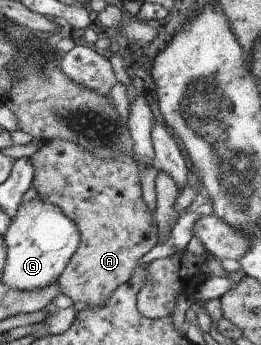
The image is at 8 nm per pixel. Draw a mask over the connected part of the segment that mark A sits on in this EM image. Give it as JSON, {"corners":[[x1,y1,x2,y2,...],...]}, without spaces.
{"corners":[[49,139,29,157,33,164,33,180,30,186,37,191,36,198,41,202,55,204,61,213,77,228,80,240,77,249,69,258,56,286,59,293,71,299,76,314,86,309,103,307,109,296,124,284,133,274,138,273,134,266,150,248,157,244,157,226,142,200,140,190,141,168,129,155,118,155,111,160,103,160,82,150,75,142,62,139]]}

